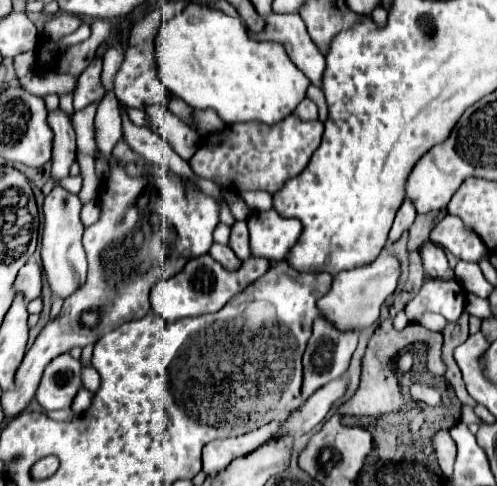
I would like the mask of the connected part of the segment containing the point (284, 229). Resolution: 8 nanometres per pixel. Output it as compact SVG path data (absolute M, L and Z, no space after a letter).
M274 208L252 212L248 220L250 248L254 256L268 260L284 260L302 234L302 222L280 216Z

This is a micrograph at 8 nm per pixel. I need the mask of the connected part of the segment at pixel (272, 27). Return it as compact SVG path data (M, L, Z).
M270 14L266 20L266 28L260 34L250 36L264 42L280 42L286 48L288 58L298 66L298 70L304 72L314 86L322 88L326 58L312 42L298 14Z

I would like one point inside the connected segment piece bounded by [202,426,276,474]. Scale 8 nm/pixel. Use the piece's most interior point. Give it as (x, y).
(217, 454)

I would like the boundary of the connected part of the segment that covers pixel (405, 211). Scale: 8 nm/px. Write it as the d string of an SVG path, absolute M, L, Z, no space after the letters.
M404 202L394 218L394 224L392 224L392 230L388 234L388 242L396 242L404 232L410 230L410 226L414 224L414 218L416 218L416 210L410 202Z

